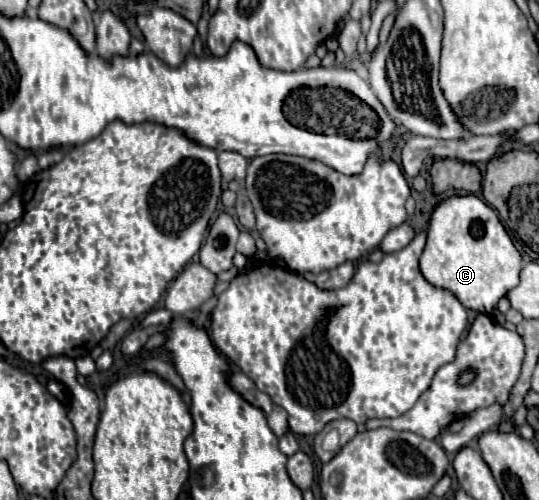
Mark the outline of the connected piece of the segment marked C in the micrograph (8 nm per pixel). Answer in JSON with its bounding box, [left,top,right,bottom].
[420,194,522,314]

